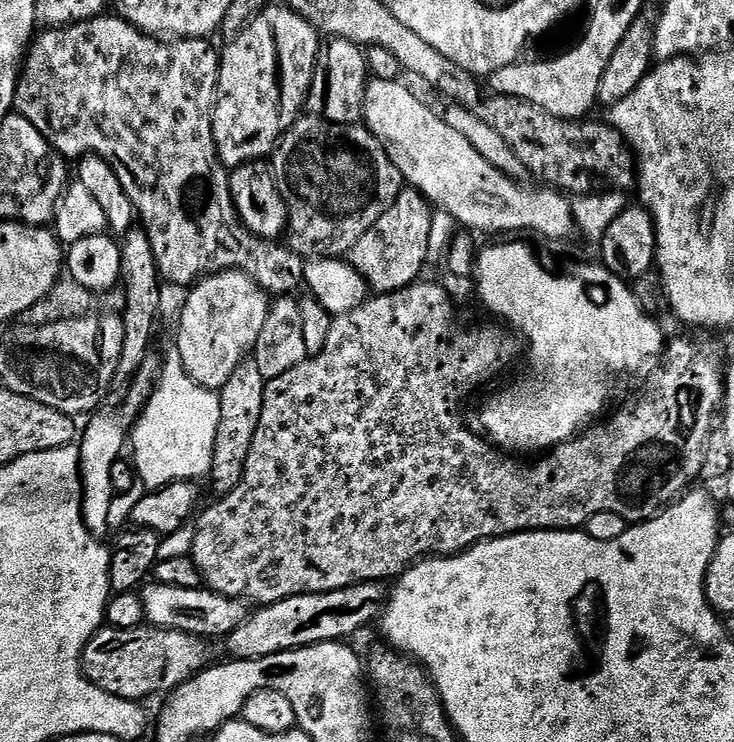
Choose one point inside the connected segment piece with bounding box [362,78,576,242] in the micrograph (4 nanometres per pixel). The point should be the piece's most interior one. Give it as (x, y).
(435, 160)

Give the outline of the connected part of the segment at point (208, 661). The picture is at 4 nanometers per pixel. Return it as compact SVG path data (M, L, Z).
M105 626L84 647L82 667L85 678L94 686L106 690L106 694L144 702L147 701L147 696L152 696L155 692L171 694L178 686L186 683L190 677L198 675L199 672L209 667L213 663L214 657L212 657L212 648L208 644L211 643L203 636L186 634L180 630L170 630L169 628L141 626L122 630Z

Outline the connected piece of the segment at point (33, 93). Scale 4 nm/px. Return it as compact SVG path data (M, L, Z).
M101 14L92 20L83 20L80 24L67 26L52 26L41 31L31 41L30 47L24 57L24 63L20 69L20 78L16 81L15 111L26 117L44 137L49 145L65 158L79 158L82 156L101 156L106 163L118 174L118 180L122 182L122 190L130 198L137 217L142 223L145 232L150 238L150 246L154 250L156 265L160 270L161 281L172 284L195 285L206 276L214 276L217 272L231 272L233 270L244 272L252 277L265 292L276 298L284 298L296 287L304 284L305 257L298 255L287 243L275 240L264 240L255 236L252 231L240 221L238 210L234 206L234 198L230 188L230 172L220 160L220 155L214 142L214 130L212 129L212 109L216 106L216 91L218 90L218 78L220 77L220 52L208 38L190 36L187 38L157 38L147 32L141 32L129 20L120 14L108 16Z

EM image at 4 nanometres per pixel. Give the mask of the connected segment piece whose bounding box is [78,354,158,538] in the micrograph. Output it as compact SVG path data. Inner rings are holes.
M148 355L142 362L142 366L136 372L132 380L130 390L124 400L119 401L109 412L100 410L91 417L88 429L83 429L78 440L80 454L80 509L82 510L82 522L86 530L97 538L104 538L110 532L110 502L114 502L116 491L114 490L114 466L116 461L125 455L126 445L130 440L130 429L140 417L140 413L147 406L152 393L156 391L158 379L158 360L155 355Z

